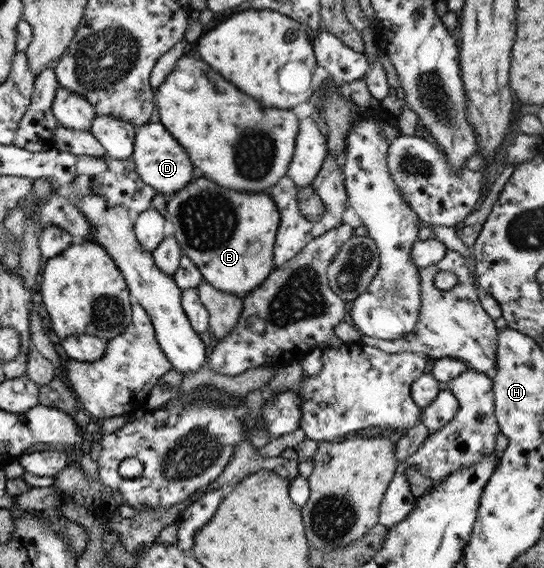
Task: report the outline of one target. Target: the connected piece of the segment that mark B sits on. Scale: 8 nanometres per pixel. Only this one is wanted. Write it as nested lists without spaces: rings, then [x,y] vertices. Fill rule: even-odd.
[[[204,176],[192,178],[187,186],[167,198],[166,218],[174,225],[174,237],[181,247],[182,255],[188,256],[201,271],[204,281],[217,290],[238,294],[243,297],[258,287],[276,267],[274,265],[273,247],[280,223],[280,212],[265,192],[252,193],[234,191],[212,183]]]

